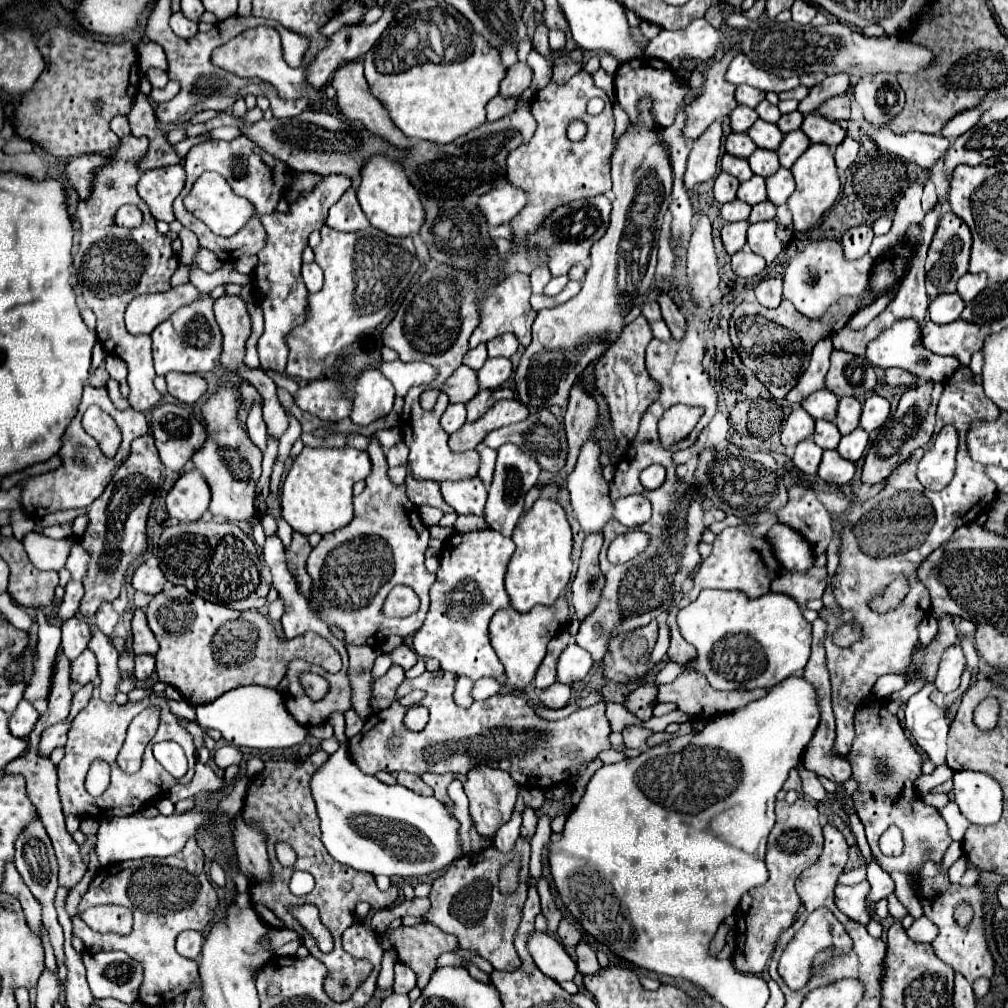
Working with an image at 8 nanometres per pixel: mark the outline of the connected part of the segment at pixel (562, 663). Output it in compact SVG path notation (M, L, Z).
M574 641L564 649L558 661L558 681L564 685L574 685L582 681L588 671L592 669L590 653L582 647L578 647Z

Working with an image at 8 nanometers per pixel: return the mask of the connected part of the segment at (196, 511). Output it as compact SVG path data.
M186 471L166 497L170 517L178 521L198 521L210 503L210 487L206 479L196 471Z

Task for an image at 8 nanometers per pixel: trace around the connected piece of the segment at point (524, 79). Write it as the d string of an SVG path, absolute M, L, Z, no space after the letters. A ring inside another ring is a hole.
M516 63L508 69L506 77L500 83L500 95L504 97L518 97L530 85L532 69L526 63Z

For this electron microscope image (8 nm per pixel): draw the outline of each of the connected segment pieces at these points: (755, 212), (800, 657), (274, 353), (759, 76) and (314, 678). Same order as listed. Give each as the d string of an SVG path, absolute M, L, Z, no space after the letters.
M762 201L760 205L752 207L752 213L748 217L748 223L758 223L758 221L770 221L776 217L776 207L770 201Z
M704 589L696 601L678 611L676 621L682 637L698 651L692 669L704 673L714 689L770 689L804 669L810 657L812 625L802 617L798 603L784 593L748 599L740 591Z
M326 175L314 189L300 191L300 197L290 205L288 213L270 213L262 215L260 221L266 229L266 245L258 253L258 267L254 269L254 281L262 281L262 309L264 309L264 333L258 341L260 365L284 373L288 347L284 337L300 323L304 323L304 309L308 301L308 291L300 279L302 251L308 245L308 235L314 229L320 229L326 223L328 209L342 197L342 193L352 185L350 177L344 175Z
M738 55L732 59L730 67L728 67L728 73L726 73L726 79L734 85L752 85L756 89L762 89L762 91L774 91L774 93L780 93L780 91L788 91L788 89L794 89L800 85L800 79L798 77L792 77L792 79L780 79L760 67L756 67L754 63L750 63L750 59L746 55Z
M304 673L300 679L302 679L302 685L304 685L306 693L308 693L312 699L322 699L322 697L328 693L328 683L326 683L326 679L322 679L320 675Z

